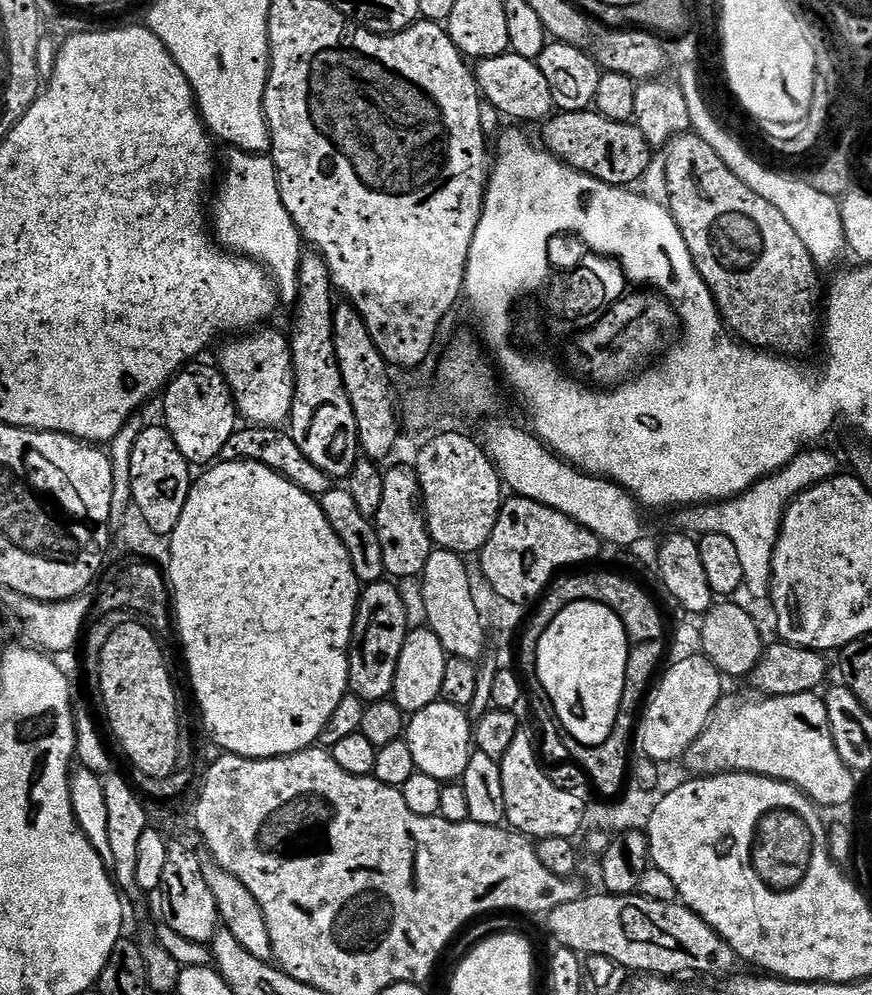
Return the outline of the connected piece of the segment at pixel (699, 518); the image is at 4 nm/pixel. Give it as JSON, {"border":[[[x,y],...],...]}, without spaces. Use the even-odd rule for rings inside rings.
{"border":[[[812,446],[797,454],[785,468],[762,477],[753,488],[747,488],[730,500],[689,507],[679,513],[680,520],[689,524],[693,528],[691,531],[696,534],[726,534],[726,538],[734,542],[738,559],[742,562],[743,591],[749,592],[756,600],[767,601],[772,591],[774,546],[780,533],[780,523],[784,520],[784,511],[801,492],[832,479],[837,472],[836,460],[824,446]]]}

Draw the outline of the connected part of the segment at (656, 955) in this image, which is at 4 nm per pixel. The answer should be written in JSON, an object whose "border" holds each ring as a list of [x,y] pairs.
{"border":[[[639,894],[601,895],[582,895],[574,902],[566,902],[547,913],[548,932],[557,940],[555,943],[559,947],[574,950],[584,958],[603,954],[621,969],[629,968],[630,971],[636,972],[632,974],[655,974],[665,978],[676,978],[679,972],[709,972],[712,976],[727,977],[737,971],[738,957],[735,950],[692,908],[687,908],[679,902],[654,902]]]}

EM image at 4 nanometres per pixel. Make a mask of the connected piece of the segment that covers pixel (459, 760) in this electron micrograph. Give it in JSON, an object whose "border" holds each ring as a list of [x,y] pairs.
{"border":[[[441,699],[411,713],[406,724],[406,739],[416,771],[430,774],[430,778],[438,778],[442,782],[459,781],[466,770],[466,762],[470,762],[474,751],[473,727],[473,721],[465,709]]]}

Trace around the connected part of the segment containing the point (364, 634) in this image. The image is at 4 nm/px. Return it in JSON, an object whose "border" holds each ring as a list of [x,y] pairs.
{"border":[[[387,579],[369,584],[360,593],[356,604],[356,621],[352,641],[348,647],[348,686],[351,695],[365,702],[386,700],[392,695],[394,674],[398,670],[398,657],[410,631],[408,608],[395,588]]]}

